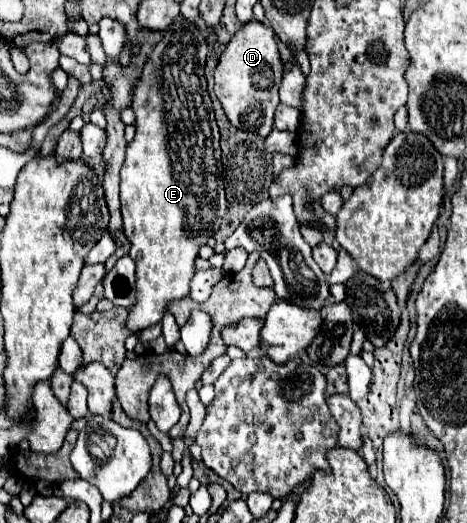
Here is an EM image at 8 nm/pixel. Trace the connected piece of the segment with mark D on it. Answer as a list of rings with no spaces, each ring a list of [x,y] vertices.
[[[252,19],[244,23],[226,49],[222,51],[216,65],[216,97],[220,99],[230,123],[242,131],[252,131],[266,137],[274,123],[274,111],[280,103],[278,87],[282,79],[282,59],[276,47],[274,29]]]

